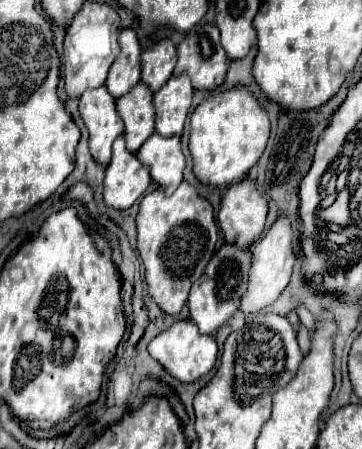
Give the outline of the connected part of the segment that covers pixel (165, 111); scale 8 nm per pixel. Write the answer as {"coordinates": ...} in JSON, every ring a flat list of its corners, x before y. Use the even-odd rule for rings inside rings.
{"coordinates":[[186,74,172,76,156,94,156,132,162,136,182,134,188,108,192,104,192,82]]}

